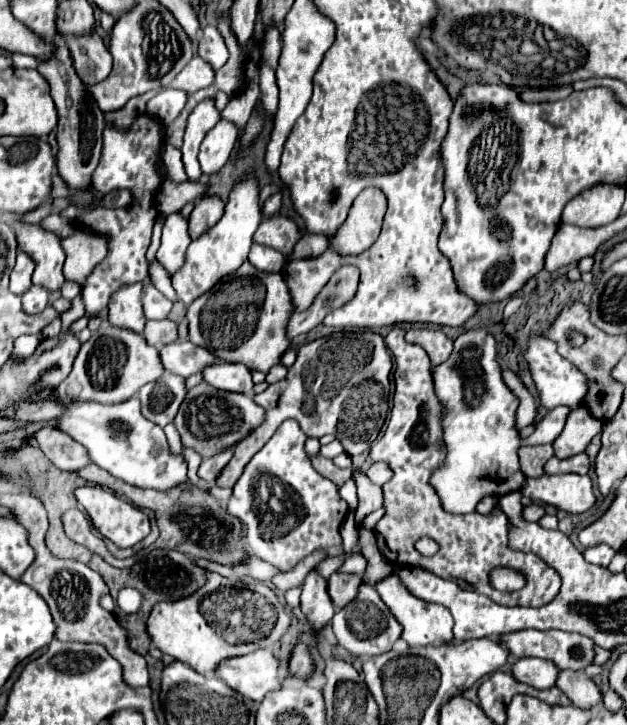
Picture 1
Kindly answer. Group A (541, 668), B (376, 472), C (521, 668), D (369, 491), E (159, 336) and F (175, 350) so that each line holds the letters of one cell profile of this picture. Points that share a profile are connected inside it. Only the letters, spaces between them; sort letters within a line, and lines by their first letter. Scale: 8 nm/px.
A C
B
D
E
F

